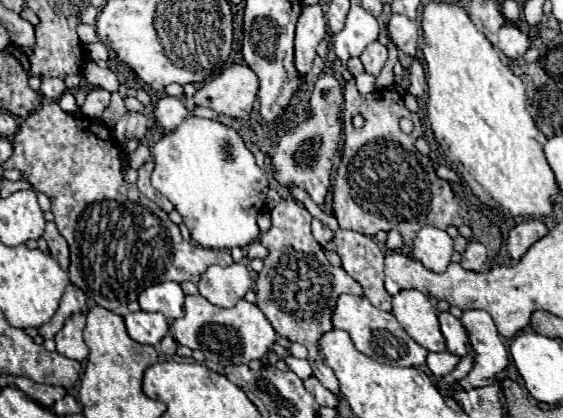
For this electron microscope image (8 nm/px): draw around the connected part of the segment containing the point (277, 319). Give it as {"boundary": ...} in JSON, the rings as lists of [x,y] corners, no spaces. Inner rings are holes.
{"boundary":[[[283,199],[271,211],[271,229],[259,237],[261,245],[269,249],[269,255],[265,257],[263,271],[257,275],[257,307],[271,321],[277,335],[307,347],[307,361],[313,375],[339,397],[339,381],[317,351],[317,341],[323,333],[333,329],[331,317],[339,295],[363,295],[363,289],[341,267],[333,267],[327,261],[321,245],[311,235],[311,219],[309,211],[293,199]]]}

